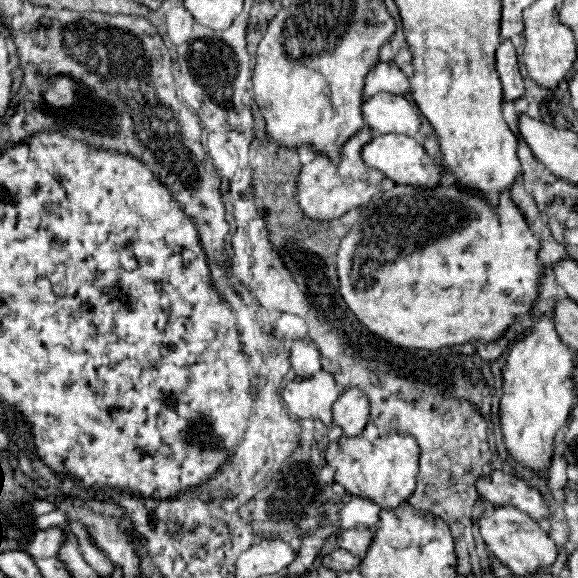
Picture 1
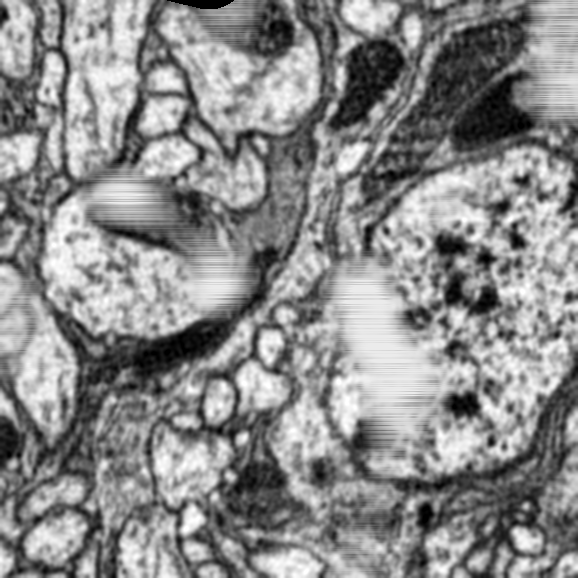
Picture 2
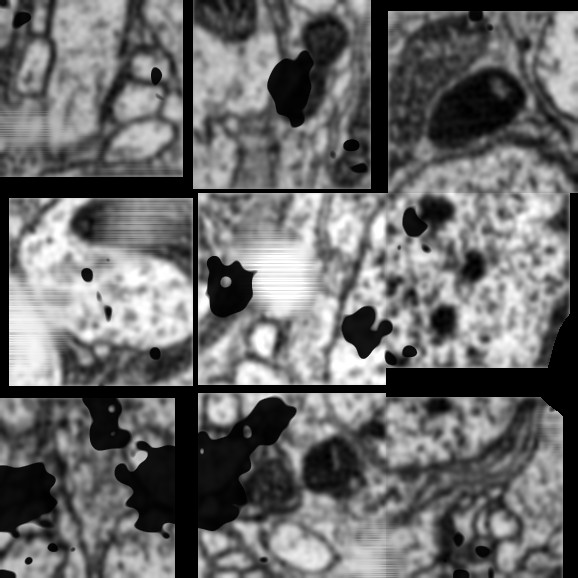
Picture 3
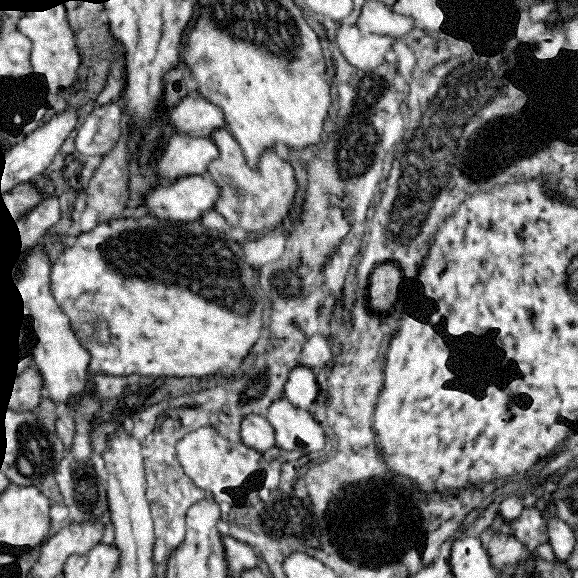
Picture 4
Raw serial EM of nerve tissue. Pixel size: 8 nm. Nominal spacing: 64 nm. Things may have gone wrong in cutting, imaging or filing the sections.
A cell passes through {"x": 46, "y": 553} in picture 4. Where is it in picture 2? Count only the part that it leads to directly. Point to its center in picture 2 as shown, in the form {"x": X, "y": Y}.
{"x": 70, "y": 489}

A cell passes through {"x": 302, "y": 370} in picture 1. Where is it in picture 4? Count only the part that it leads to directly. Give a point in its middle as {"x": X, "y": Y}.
{"x": 302, "y": 383}

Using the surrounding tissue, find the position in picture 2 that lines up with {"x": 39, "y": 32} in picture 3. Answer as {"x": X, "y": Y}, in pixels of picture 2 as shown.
{"x": 53, "y": 50}

